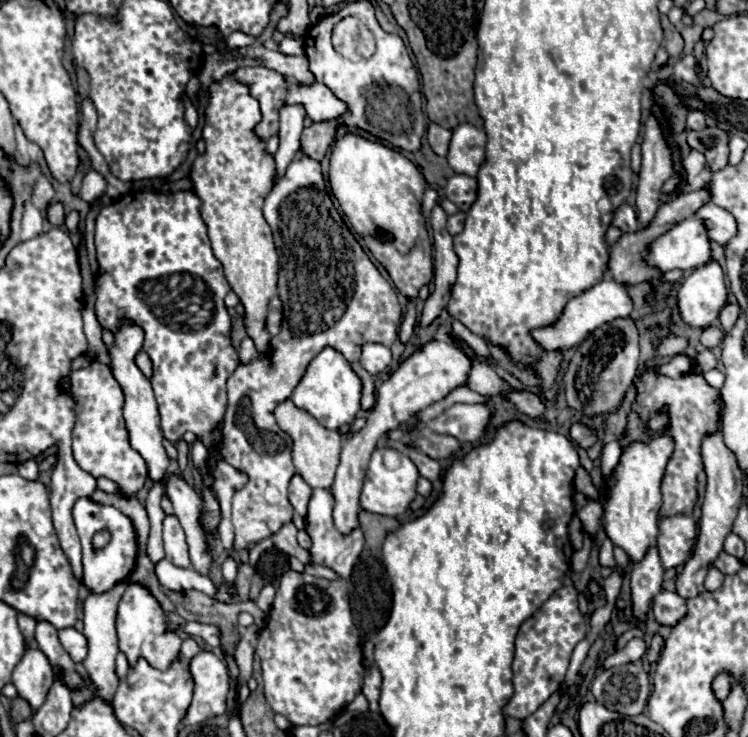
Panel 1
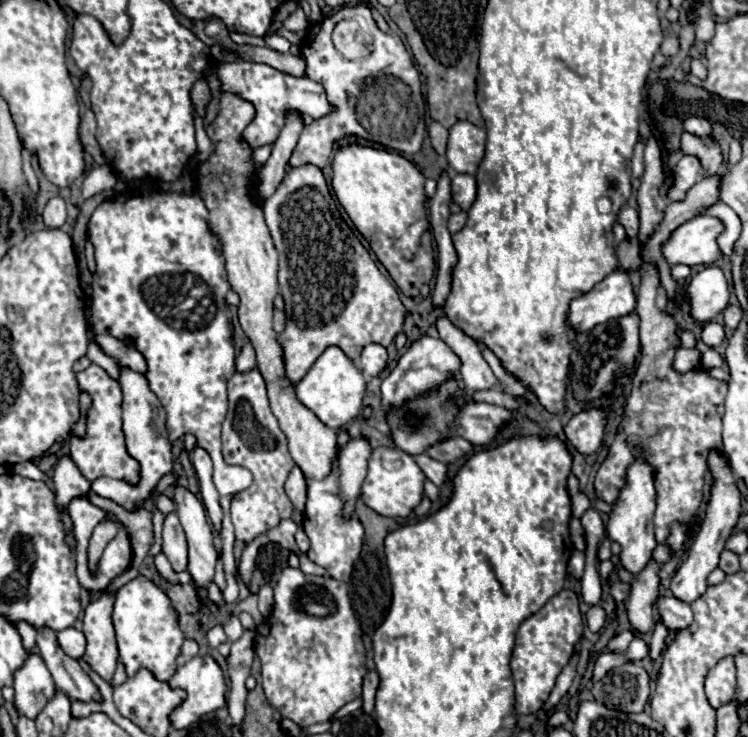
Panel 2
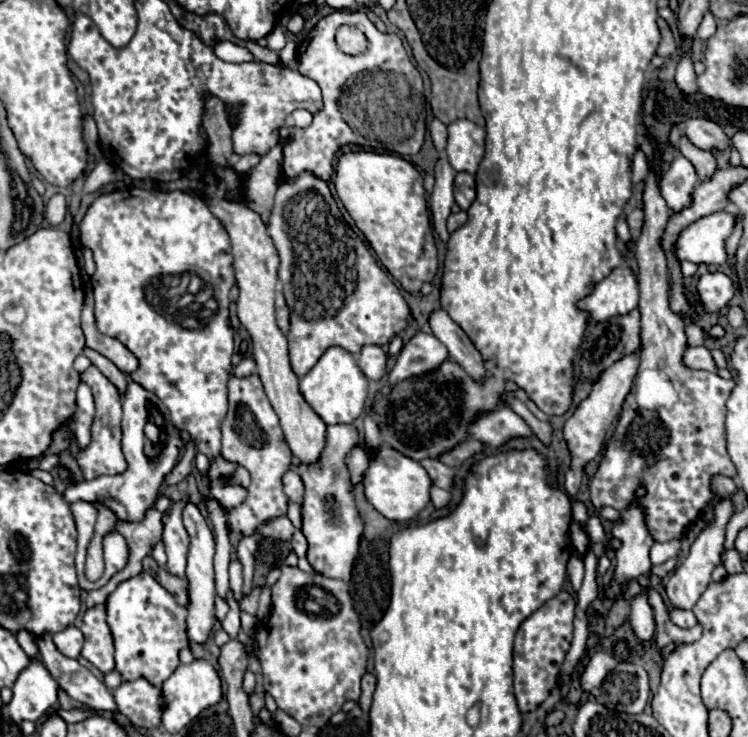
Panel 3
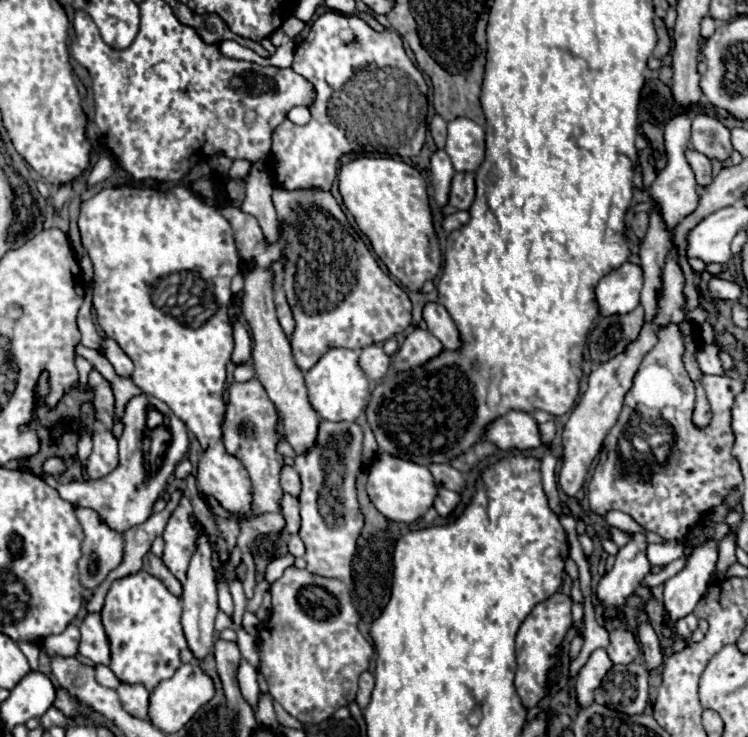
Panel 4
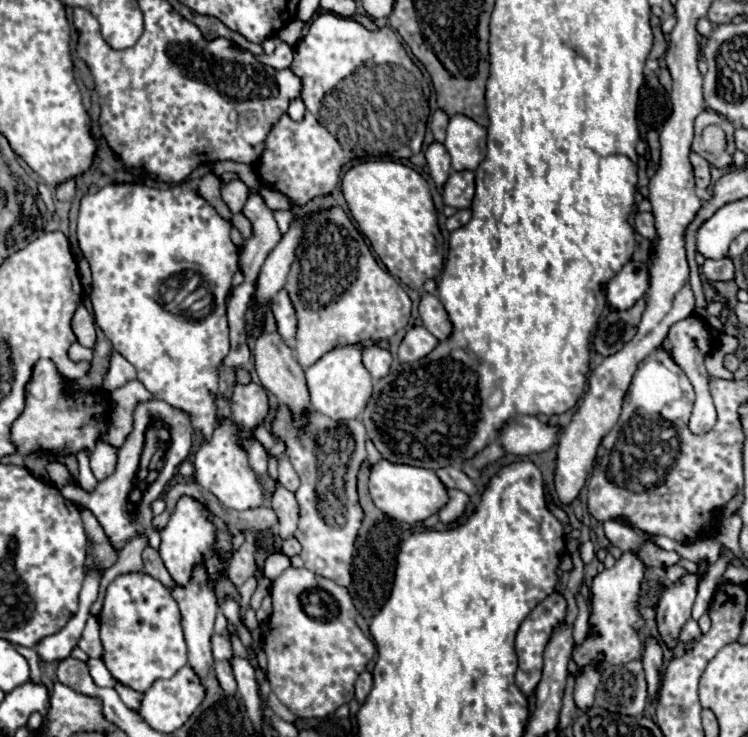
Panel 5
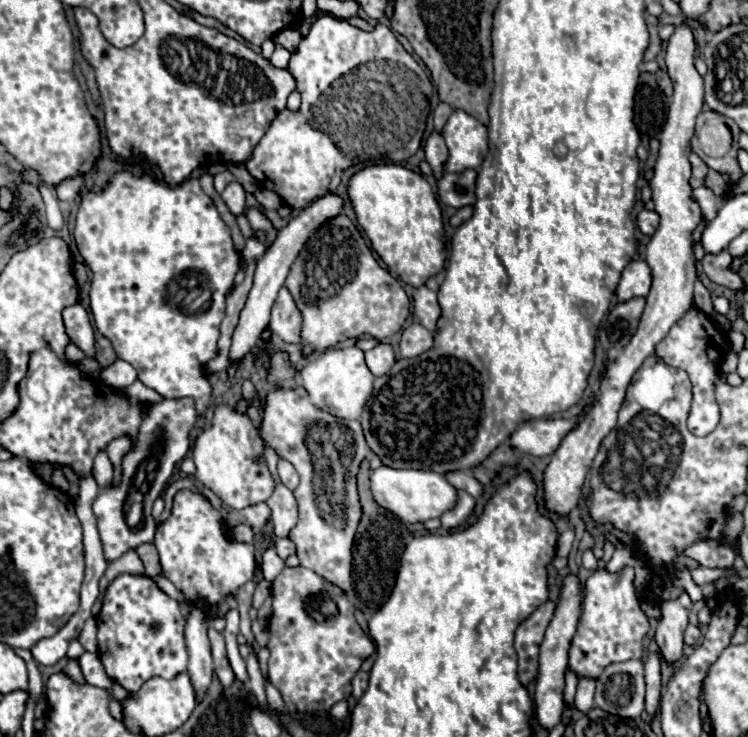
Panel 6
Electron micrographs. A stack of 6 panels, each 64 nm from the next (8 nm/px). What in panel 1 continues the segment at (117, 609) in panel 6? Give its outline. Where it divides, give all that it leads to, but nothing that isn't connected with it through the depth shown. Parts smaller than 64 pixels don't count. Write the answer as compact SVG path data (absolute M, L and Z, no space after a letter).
M128 584L120 604L118 604L118 616L116 616L116 630L120 640L120 650L128 656L128 662L134 664L138 658L146 658L154 668L168 668L168 664L180 654L180 636L174 632L168 632L164 610L156 602L156 598L142 588L140 584Z

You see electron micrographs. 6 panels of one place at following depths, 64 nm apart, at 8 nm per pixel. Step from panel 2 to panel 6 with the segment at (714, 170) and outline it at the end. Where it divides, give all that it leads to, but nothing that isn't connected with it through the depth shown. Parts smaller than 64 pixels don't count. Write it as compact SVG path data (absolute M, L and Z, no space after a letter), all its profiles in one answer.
M694 152L690 154L690 164L692 164L692 178L690 178L692 188L700 188L700 186L704 186L706 176L708 176L708 166L706 166L704 160L702 160L700 156L696 156Z

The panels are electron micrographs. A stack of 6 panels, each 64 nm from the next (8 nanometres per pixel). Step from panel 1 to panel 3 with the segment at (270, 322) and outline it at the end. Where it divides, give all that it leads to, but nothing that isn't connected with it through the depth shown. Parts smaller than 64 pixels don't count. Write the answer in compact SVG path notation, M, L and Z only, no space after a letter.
M280 290L276 292L276 324L284 334L288 332L288 324L290 324L288 322L288 308L286 308L286 302L284 302L284 296Z

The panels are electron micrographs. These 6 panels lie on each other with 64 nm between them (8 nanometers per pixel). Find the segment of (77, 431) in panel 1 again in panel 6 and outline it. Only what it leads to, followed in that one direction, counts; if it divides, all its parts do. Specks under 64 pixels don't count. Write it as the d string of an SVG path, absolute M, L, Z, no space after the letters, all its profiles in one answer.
M100 450L94 458L94 466L92 466L92 476L96 478L96 482L100 484L100 488L104 488L104 484L108 484L114 478L114 466L106 454L106 450Z

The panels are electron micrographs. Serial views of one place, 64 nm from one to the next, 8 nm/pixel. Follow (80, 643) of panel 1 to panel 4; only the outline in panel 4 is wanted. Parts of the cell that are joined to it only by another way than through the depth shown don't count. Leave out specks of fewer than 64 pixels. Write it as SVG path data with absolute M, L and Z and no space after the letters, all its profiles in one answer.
M70 624L62 634L48 636L44 644L48 644L48 652L56 652L56 656L76 656L80 646L80 630L76 624Z

